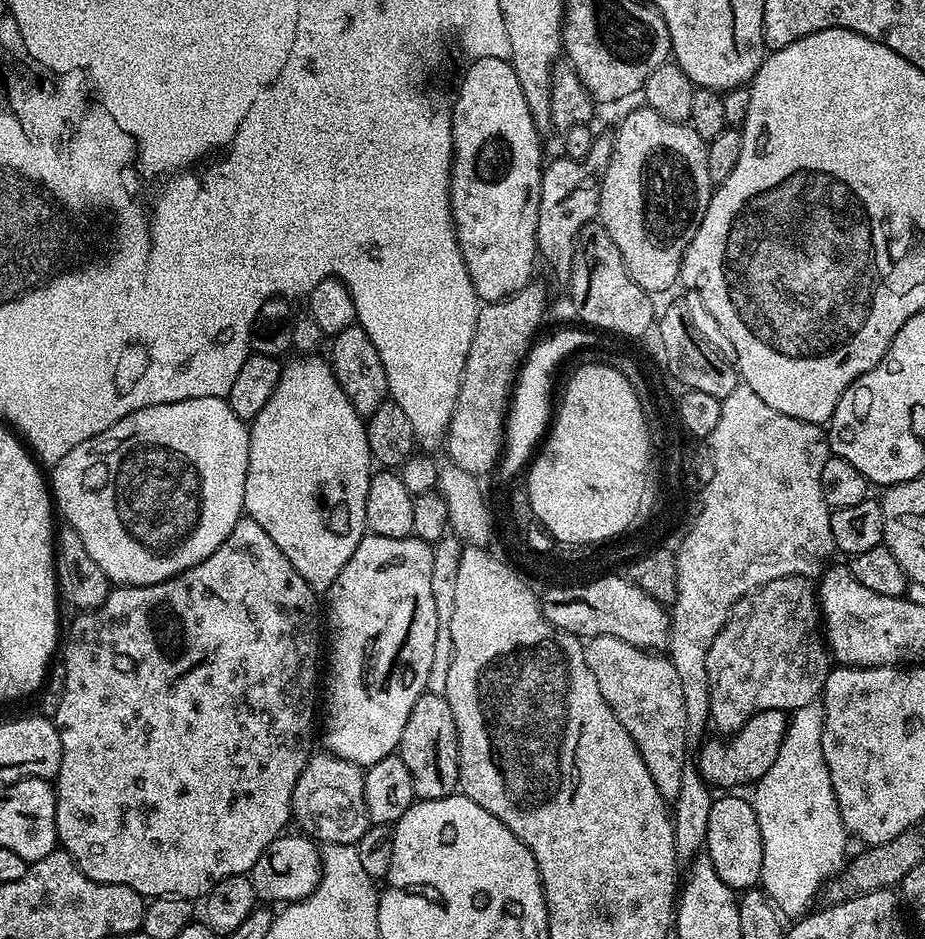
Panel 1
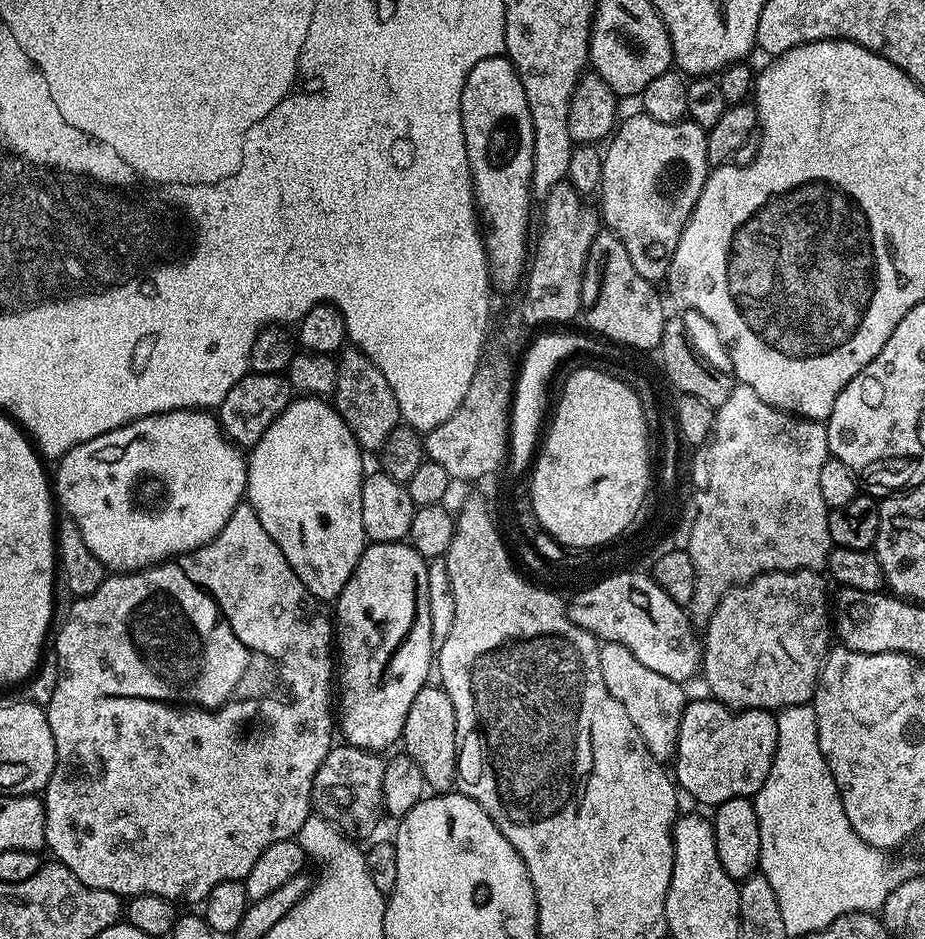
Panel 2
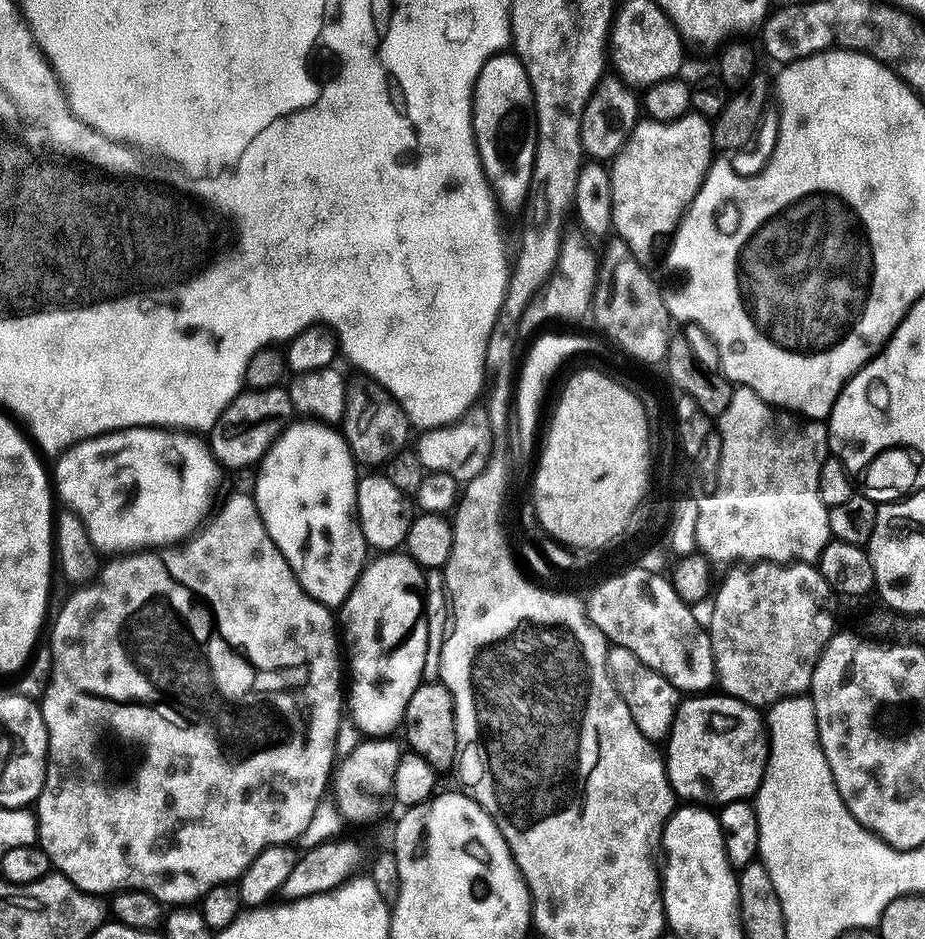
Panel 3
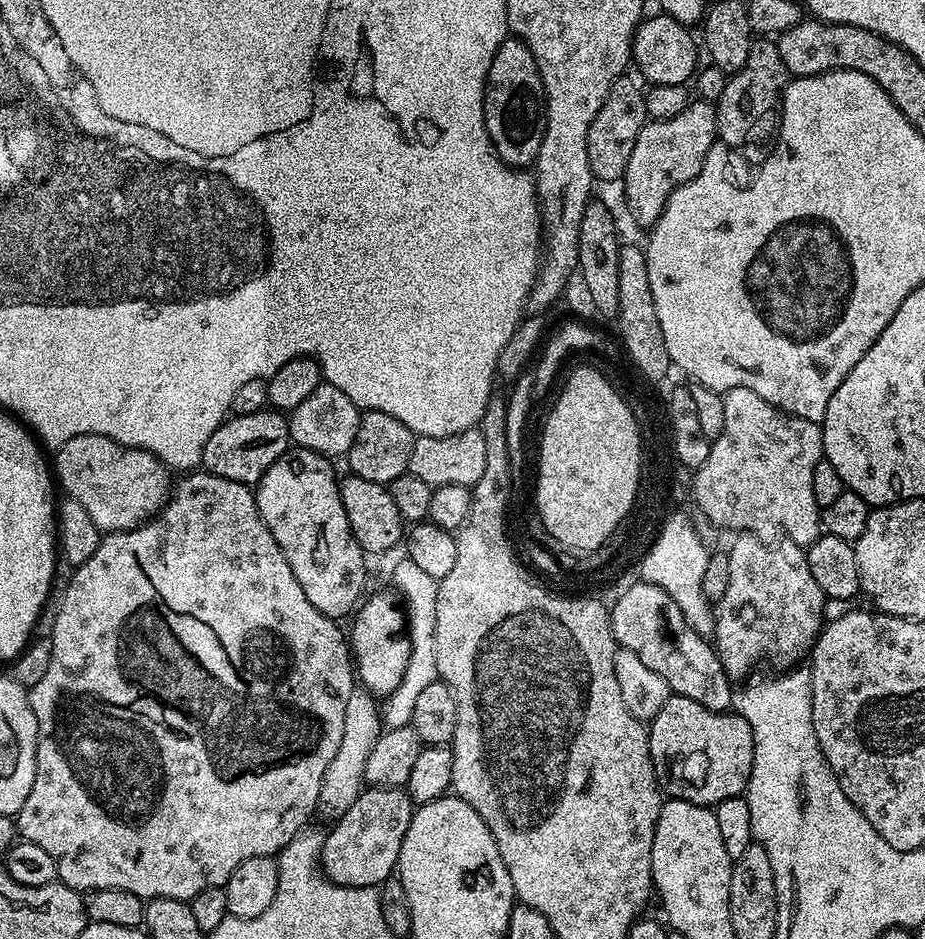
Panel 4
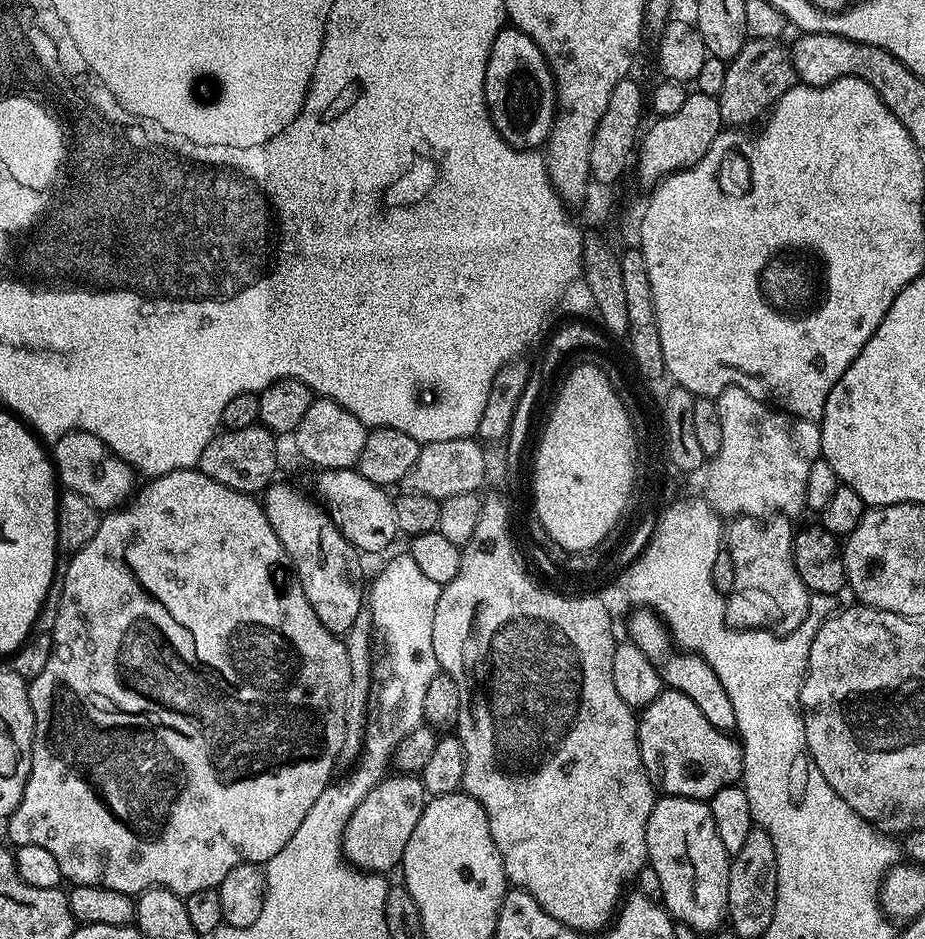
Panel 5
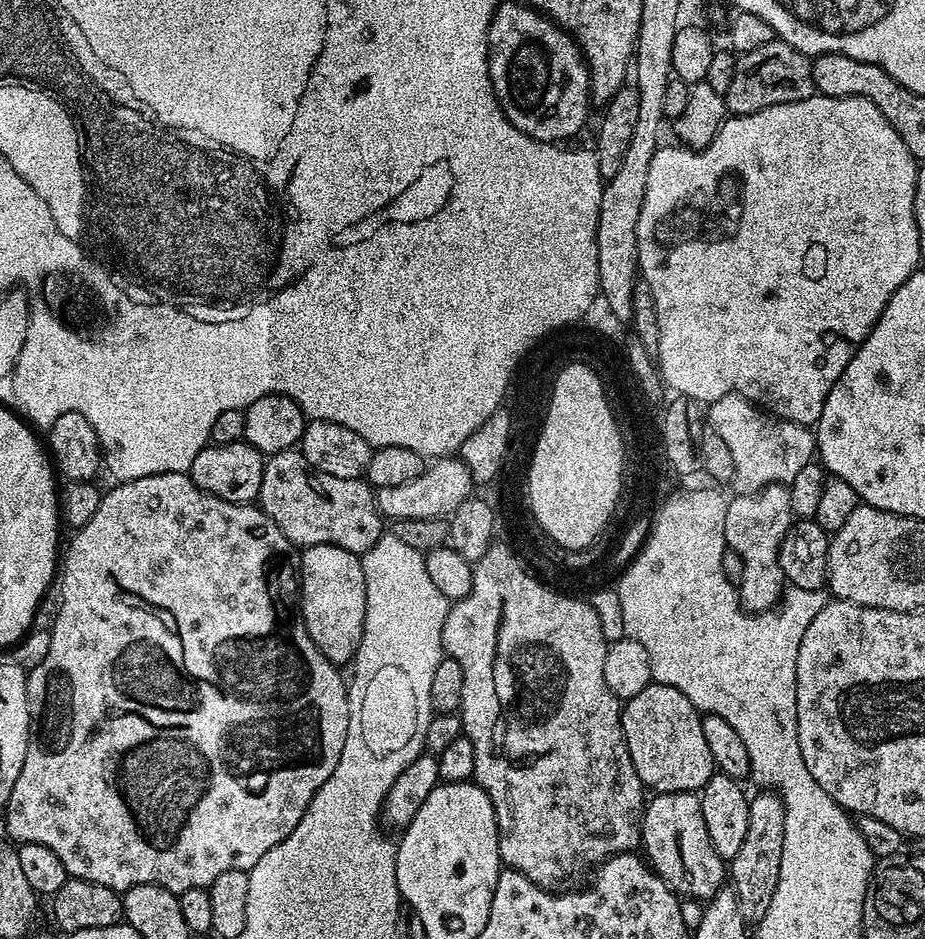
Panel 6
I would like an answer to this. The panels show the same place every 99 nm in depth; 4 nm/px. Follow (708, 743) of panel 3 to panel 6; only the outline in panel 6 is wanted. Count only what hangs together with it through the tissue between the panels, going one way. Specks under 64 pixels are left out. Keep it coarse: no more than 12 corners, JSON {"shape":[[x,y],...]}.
{"shape":[[655,682],[623,701],[630,762],[656,794],[717,772],[702,714]]}

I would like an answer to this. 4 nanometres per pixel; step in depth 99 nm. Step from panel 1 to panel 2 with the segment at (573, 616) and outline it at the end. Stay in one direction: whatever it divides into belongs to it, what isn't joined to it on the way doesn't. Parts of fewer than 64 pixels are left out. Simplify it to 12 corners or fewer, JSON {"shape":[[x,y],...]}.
{"shape":[[647,571],[568,612],[662,678],[702,668],[689,613]]}

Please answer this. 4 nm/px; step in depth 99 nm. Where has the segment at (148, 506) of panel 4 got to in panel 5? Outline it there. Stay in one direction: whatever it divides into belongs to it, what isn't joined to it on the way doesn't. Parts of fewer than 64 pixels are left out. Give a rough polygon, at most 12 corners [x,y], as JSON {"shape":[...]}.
{"shape":[[94,432],[55,441],[59,483],[101,510],[133,495],[133,469]]}

